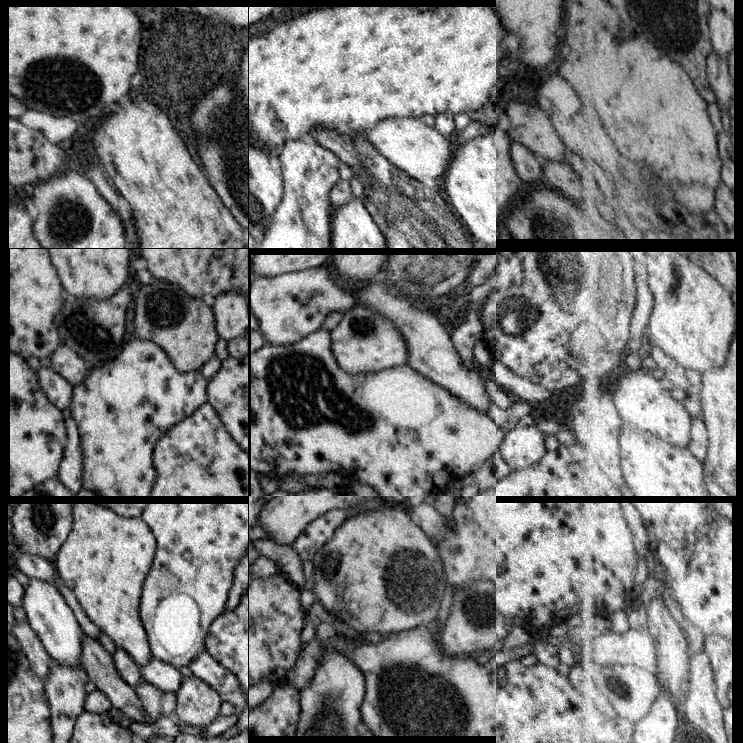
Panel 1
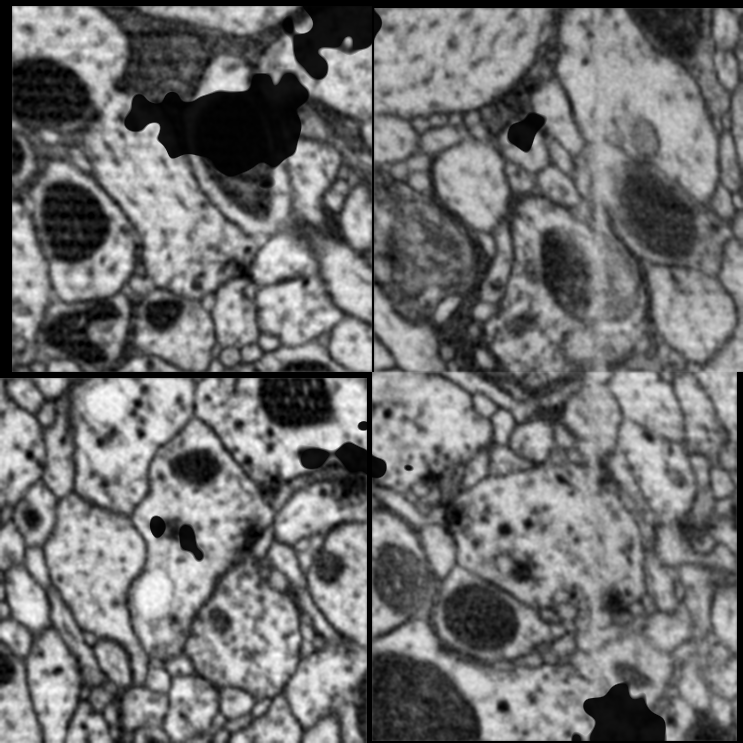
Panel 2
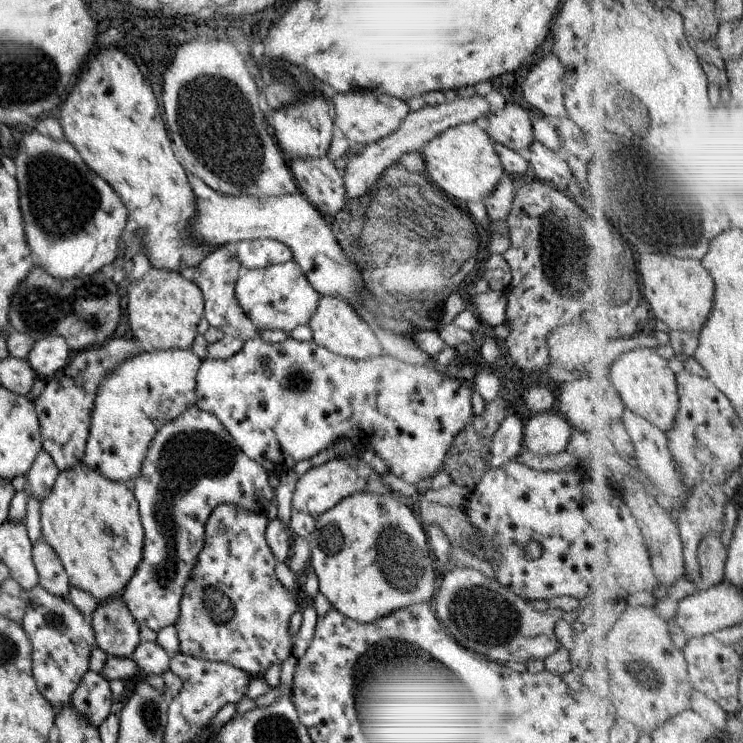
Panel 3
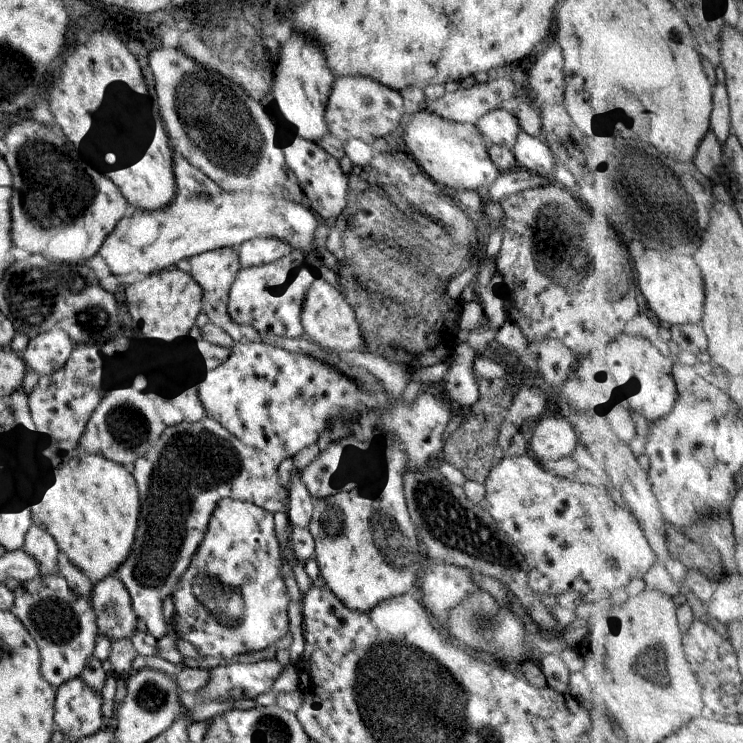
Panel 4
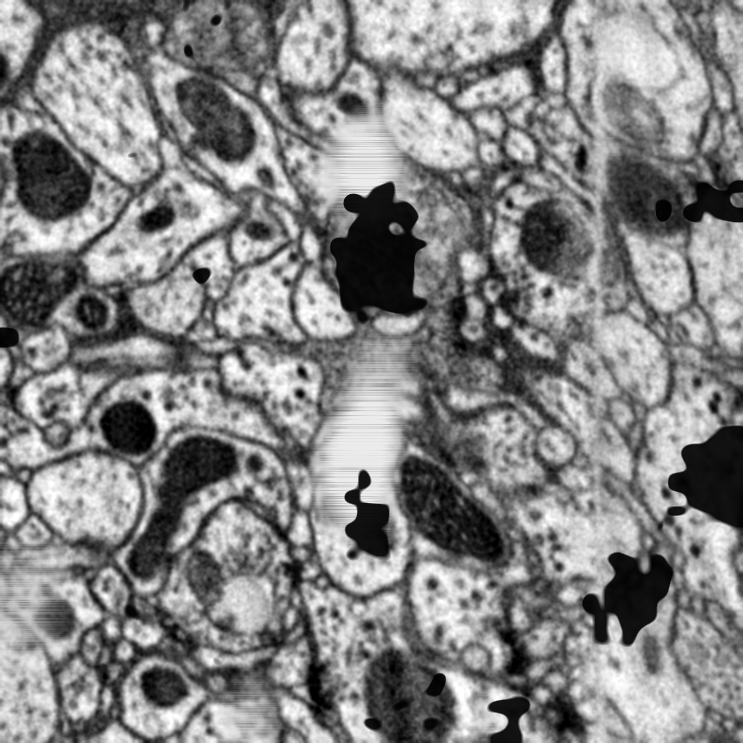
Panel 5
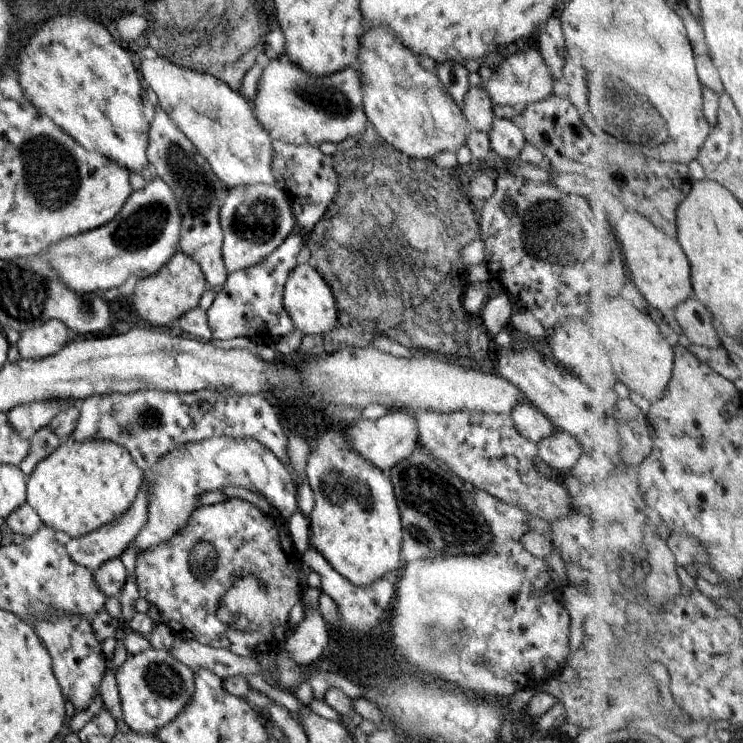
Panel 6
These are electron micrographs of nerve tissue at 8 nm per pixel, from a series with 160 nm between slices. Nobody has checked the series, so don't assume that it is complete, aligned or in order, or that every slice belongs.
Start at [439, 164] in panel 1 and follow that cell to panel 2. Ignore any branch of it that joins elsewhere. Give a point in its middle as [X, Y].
[381, 140]

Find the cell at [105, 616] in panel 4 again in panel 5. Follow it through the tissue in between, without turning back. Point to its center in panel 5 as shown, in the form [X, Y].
[111, 589]

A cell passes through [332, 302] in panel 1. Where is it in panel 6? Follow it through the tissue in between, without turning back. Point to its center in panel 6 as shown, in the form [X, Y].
[250, 306]

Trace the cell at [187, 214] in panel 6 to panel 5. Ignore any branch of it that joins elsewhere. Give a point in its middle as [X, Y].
[210, 257]

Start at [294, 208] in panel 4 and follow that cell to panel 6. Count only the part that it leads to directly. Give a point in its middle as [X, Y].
[138, 243]

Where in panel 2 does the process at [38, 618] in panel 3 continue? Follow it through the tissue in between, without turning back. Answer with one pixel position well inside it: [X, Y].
[53, 678]

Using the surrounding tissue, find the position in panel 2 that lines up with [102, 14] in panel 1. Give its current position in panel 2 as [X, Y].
[100, 23]

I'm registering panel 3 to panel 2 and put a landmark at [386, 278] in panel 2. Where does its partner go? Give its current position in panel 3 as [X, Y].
[385, 264]

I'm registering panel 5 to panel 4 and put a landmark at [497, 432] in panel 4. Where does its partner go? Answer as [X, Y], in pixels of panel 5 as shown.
[497, 432]

